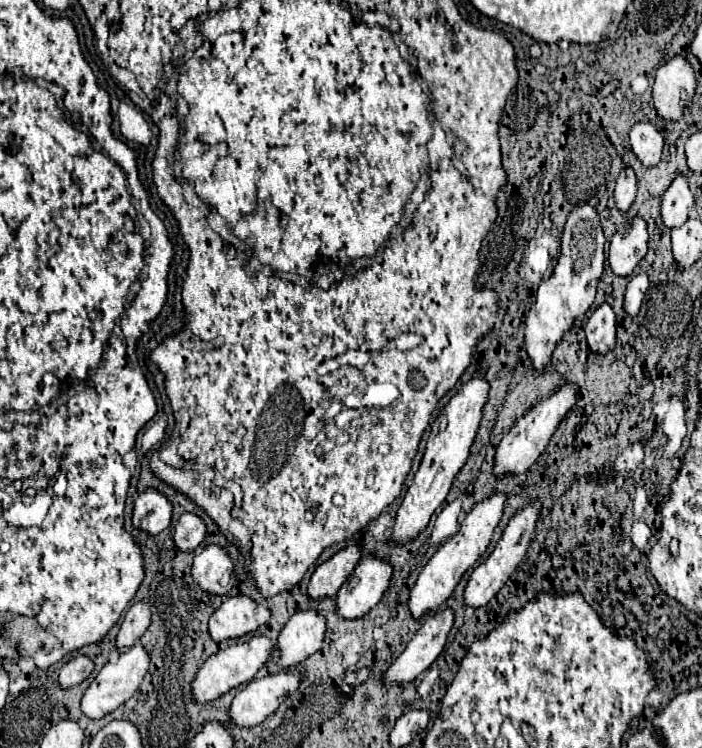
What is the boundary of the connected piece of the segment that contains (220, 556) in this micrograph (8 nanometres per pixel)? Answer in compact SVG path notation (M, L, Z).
M207 545L195 555L191 577L205 593L225 595L235 583L231 557L219 545Z

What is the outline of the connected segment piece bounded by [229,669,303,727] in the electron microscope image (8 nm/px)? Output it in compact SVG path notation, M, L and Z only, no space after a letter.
M287 669L277 675L253 679L233 697L229 705L229 719L237 727L259 725L271 713L275 713L275 709L285 701L287 695L299 689L301 677L303 675L295 669Z

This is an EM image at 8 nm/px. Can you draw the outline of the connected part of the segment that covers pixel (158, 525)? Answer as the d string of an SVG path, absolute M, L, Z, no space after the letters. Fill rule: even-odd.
M147 489L135 501L133 527L141 529L149 535L157 535L169 527L171 511L173 511L173 507L165 495L161 495L155 489Z

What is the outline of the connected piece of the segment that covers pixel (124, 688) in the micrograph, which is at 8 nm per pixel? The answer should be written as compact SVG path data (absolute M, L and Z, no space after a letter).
M141 643L133 645L129 651L121 653L117 657L117 661L109 661L91 681L91 685L87 687L83 699L81 699L81 713L89 719L101 719L107 713L115 711L121 703L125 703L141 685L141 679L145 677L145 671L149 667L149 655L147 651L141 647Z

